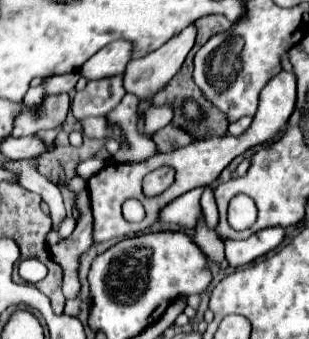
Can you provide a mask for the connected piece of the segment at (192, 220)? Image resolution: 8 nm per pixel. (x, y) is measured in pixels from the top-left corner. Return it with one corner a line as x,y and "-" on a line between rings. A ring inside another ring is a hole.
193,189
189,193
177,197
173,203
169,203
161,211
161,221
175,223
185,229
193,229
197,219
201,217
201,205
199,205
201,193
203,193
203,189

